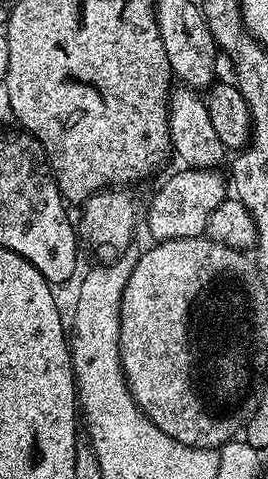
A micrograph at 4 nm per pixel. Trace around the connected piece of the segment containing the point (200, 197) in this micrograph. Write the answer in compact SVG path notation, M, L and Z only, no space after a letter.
M189 167L179 168L179 173L174 173L155 193L150 201L150 207L144 211L144 229L154 236L155 242L171 241L172 239L188 239L200 237L206 233L208 219L212 219L212 211L220 207L228 199L228 181L225 176L221 177L218 169L192 169Z

